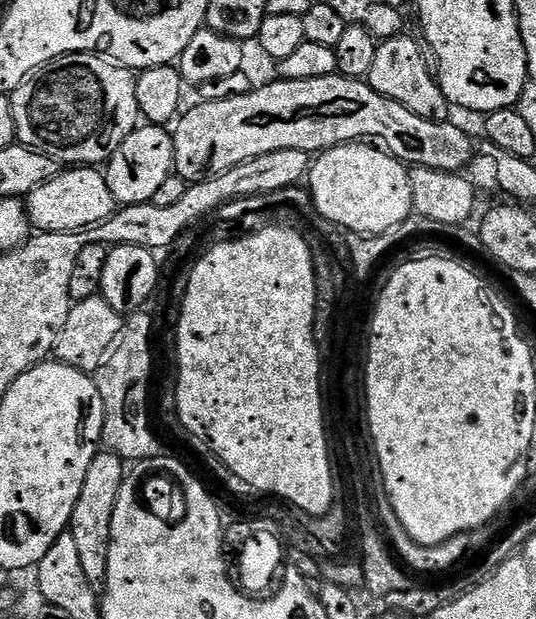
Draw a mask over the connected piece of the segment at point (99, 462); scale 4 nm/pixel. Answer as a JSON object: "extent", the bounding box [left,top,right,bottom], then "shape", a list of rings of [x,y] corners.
{"extent":[69,451,125,587],"shape":[[[101,451],[89,463],[89,472],[85,474],[85,487],[81,487],[81,495],[77,499],[77,507],[73,507],[73,515],[69,532],[77,542],[77,552],[81,559],[81,568],[89,578],[89,583],[96,587],[102,586],[109,571],[109,543],[111,542],[111,528],[113,527],[113,511],[117,507],[117,495],[121,495],[121,483],[125,476],[125,462],[116,453]]]}

